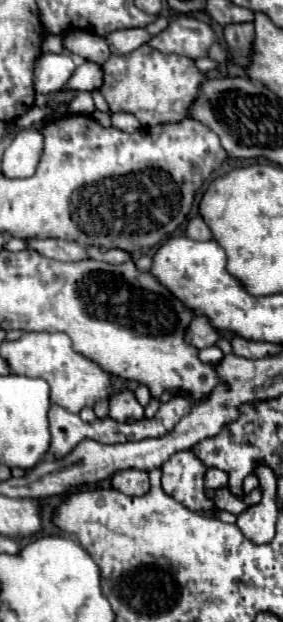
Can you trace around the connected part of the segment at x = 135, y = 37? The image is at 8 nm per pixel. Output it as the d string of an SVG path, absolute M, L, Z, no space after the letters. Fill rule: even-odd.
M127 28L127 30L115 30L111 34L105 36L109 50L113 54L129 54L133 50L137 50L143 42L147 42L151 38L149 32L145 32L143 28Z

